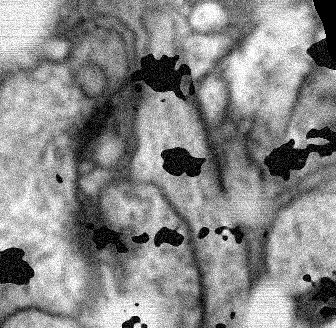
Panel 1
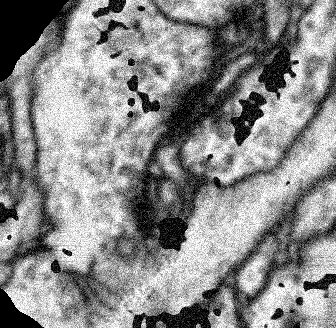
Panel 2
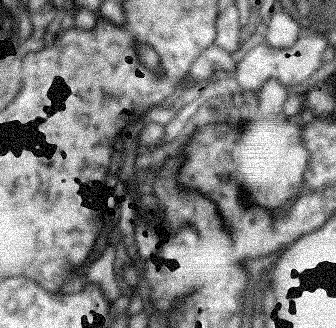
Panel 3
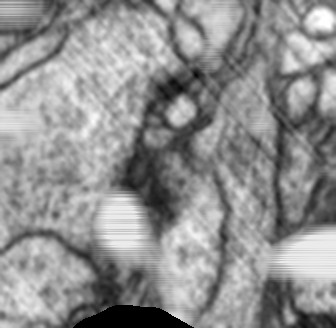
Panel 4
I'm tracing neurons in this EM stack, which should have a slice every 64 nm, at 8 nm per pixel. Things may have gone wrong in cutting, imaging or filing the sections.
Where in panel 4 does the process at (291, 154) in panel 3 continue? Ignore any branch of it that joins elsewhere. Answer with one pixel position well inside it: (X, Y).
(297, 175)

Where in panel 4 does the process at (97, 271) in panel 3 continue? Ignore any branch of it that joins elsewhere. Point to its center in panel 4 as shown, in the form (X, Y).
(121, 271)

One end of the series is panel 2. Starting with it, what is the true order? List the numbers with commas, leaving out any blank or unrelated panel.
2, 1, 4, 3

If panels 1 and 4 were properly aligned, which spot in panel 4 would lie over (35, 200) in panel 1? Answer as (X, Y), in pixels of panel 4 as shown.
(95, 134)

